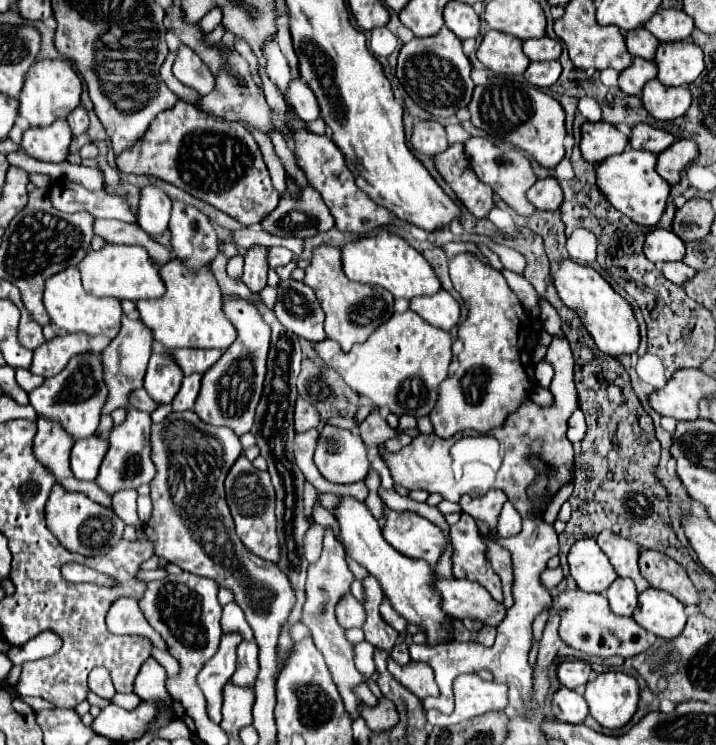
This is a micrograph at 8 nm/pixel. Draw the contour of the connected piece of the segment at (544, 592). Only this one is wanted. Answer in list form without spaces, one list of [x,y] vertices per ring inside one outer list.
[[[543,515],[533,517],[533,519],[523,519],[523,531],[517,537],[509,537],[509,539],[499,537],[499,543],[511,551],[513,575],[515,575],[515,583],[513,583],[513,601],[515,603],[511,609],[507,609],[505,619],[497,625],[497,639],[495,639],[493,647],[483,647],[475,641],[461,643],[455,639],[451,643],[437,645],[437,647],[427,647],[427,645],[417,645],[417,643],[409,645],[411,659],[429,663],[435,671],[435,679],[441,689],[441,695],[437,699],[423,701],[424,709],[427,711],[435,708],[443,713],[451,713],[451,709],[453,709],[453,701],[451,701],[453,679],[461,673],[473,673],[473,671],[481,671],[481,669],[491,671],[495,675],[497,683],[503,683],[509,687],[509,707],[515,713],[523,713],[523,709],[527,709],[527,697],[531,697],[531,685],[533,685],[531,683],[533,671],[527,661],[527,655],[529,655],[531,643],[533,643],[531,623],[539,613],[547,611],[551,605],[551,593],[541,583],[541,573],[547,569],[547,561],[559,553],[559,543],[557,543],[557,533],[555,533],[553,525],[547,523],[543,519]]]

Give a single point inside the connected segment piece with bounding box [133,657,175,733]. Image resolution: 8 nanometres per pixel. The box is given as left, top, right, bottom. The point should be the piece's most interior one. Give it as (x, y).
(150, 684)

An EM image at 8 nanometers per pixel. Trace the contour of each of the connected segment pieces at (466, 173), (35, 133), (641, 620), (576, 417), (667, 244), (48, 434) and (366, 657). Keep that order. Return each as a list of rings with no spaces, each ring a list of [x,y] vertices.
[[[455,143],[449,145],[447,151],[439,153],[435,157],[435,167],[441,173],[441,177],[447,181],[447,185],[455,191],[459,201],[477,217],[487,217],[489,211],[495,207],[493,201],[493,189],[483,185],[473,169],[469,167],[465,155],[463,155],[463,145]]]
[[[55,121],[55,125],[49,127],[31,127],[23,133],[21,149],[27,155],[37,155],[39,161],[51,161],[55,163],[65,161],[71,145],[71,129],[67,121]]]
[[[649,587],[639,593],[639,605],[633,613],[633,619],[649,633],[673,639],[683,631],[687,621],[683,609],[683,603],[673,595]]]
[[[577,409],[571,417],[569,417],[569,431],[567,431],[567,439],[573,439],[573,441],[579,441],[585,437],[585,431],[587,431],[587,425],[585,425],[585,417],[583,417],[583,411]]]
[[[653,229],[643,247],[645,255],[653,263],[667,263],[667,261],[683,261],[685,257],[685,243],[667,229]]]
[[[43,417],[37,419],[37,435],[33,441],[33,453],[37,457],[39,463],[43,463],[57,479],[59,485],[63,485],[63,489],[69,491],[81,491],[87,493],[93,501],[111,507],[111,497],[107,493],[103,493],[95,483],[85,483],[85,481],[77,481],[69,469],[69,453],[73,447],[73,439],[63,431],[63,427],[59,423],[47,421]]]
[[[361,641],[361,643],[355,643],[353,645],[353,653],[355,653],[355,667],[359,669],[359,673],[363,675],[365,683],[369,685],[371,693],[381,699],[383,697],[377,683],[371,679],[371,675],[375,673],[375,665],[373,665],[373,645],[367,645],[367,641]]]

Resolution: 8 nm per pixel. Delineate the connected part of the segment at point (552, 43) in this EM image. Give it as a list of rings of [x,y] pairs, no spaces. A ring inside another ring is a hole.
[[[549,37],[523,41],[523,51],[531,61],[553,61],[561,55],[561,43]]]

